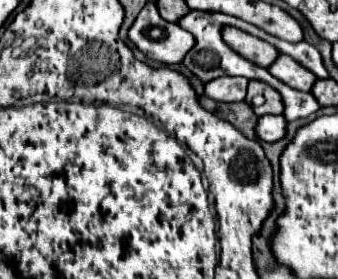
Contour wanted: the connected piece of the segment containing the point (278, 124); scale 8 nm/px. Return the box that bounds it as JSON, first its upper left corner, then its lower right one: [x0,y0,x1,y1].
[257,115,287,143]

